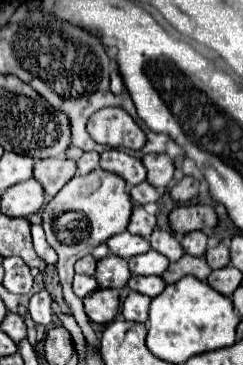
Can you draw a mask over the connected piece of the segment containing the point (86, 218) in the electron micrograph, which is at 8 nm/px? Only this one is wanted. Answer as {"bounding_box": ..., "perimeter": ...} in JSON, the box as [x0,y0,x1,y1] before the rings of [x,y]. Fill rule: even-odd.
{"bounding_box":[42,168,132,348],"perimeter":[[[102,168],[92,170],[86,176],[76,174],[44,208],[42,212],[42,228],[46,232],[48,244],[56,250],[58,254],[58,276],[60,284],[64,290],[64,300],[70,308],[70,314],[82,328],[82,334],[86,342],[94,348],[100,348],[100,342],[96,338],[96,332],[92,330],[92,324],[84,312],[82,300],[72,292],[72,276],[74,276],[74,262],[82,258],[82,254],[90,254],[98,244],[106,242],[110,236],[124,232],[130,220],[132,212],[132,202],[130,196],[126,194],[126,184],[120,176],[106,172]],[[70,212],[82,212],[84,216],[70,216]]]}

